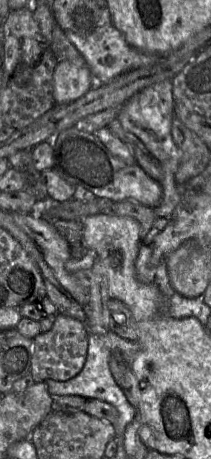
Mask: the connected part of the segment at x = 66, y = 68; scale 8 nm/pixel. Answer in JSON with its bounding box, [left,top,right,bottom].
[53,60,93,104]

